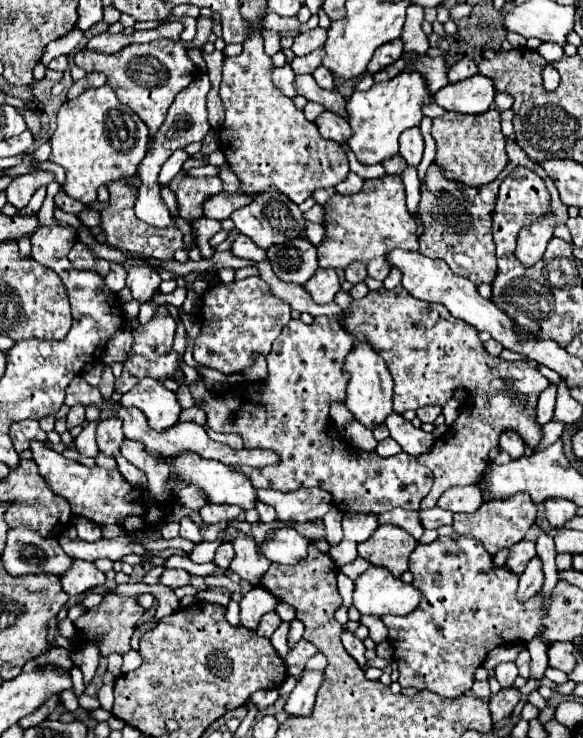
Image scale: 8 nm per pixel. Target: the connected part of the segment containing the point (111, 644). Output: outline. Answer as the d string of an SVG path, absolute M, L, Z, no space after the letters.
M109 593L109 597L105 597L101 605L89 609L89 613L79 617L75 625L77 629L87 631L89 639L105 633L105 639L99 647L101 655L109 653L123 655L131 649L129 639L143 613L145 609L139 605L137 597Z

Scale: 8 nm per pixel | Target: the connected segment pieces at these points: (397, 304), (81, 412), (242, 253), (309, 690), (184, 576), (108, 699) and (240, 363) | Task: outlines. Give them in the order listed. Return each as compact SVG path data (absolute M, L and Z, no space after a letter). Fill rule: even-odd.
M387 289L369 291L363 299L357 299L351 303L351 311L347 315L345 327L357 339L367 339L385 359L395 381L393 409L397 413L403 413L407 409L419 409L425 405L443 407L453 397L455 387L463 387L469 393L469 401L471 401L469 415L457 417L457 421L445 433L447 441L437 441L429 453L423 453L421 457L417 457L417 461L429 467L435 477L433 489L421 501L421 509L431 509L449 487L477 485L481 481L483 471L489 465L487 453L491 451L491 447L499 443L499 435L505 429L517 431L523 437L523 441L531 445L531 449L537 447L541 439L541 427L535 425L535 405L537 405L539 393L549 385L549 379L539 373L539 365L533 361L505 361L489 355L483 347L483 341L479 339L479 331L473 329L473 325L465 325L465 321L457 321L457 317L453 317L444 305L417 301L415 297L407 294L407 292L401 292L393 295L393 290Z
M73 405L69 415L67 415L67 429L83 425L83 421L85 421L85 407L83 405Z
M239 235L235 239L235 243L231 245L231 253L235 257L241 257L241 259L251 259L251 261L265 261L267 259L267 251L253 245L253 241L249 241L249 237L245 235Z
M305 671L303 679L297 683L297 687L291 691L287 703L285 703L285 713L293 717L307 717L313 711L315 705L315 693L323 681L321 671Z
M165 569L159 583L167 585L171 589L177 589L177 587L189 585L191 583L191 575L187 571L183 571L183 569Z
M114 684L103 685L97 695L101 708L111 712L114 704Z
M247 277L229 285L213 285L201 297L197 317L201 323L201 335L193 349L195 361L229 375L249 367L255 355L267 355L271 351L271 343L291 319L291 307L273 297L265 281L259 277ZM209 359L213 365L209 365Z

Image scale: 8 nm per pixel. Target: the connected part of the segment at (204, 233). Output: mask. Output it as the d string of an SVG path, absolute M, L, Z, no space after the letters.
M201 217L201 221L193 221L193 229L197 233L197 245L203 257L211 257L213 249L209 247L209 239L221 231L221 223L219 221L211 221L207 217Z

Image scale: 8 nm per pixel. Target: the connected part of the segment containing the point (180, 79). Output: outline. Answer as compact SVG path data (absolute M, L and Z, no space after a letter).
M197 17L196 36L192 41L169 41L169 39L157 39L151 43L133 43L127 45L125 49L113 53L113 55L101 55L93 51L77 51L75 53L75 65L85 69L87 73L91 71L101 71L107 77L107 83L113 87L117 93L119 101L127 107L131 107L143 123L149 127L149 135L157 133L159 125L165 121L165 113L169 105L173 103L175 95L185 89L197 75L197 67L189 59L187 51L191 48L201 49L208 41L212 33L212 22L209 17Z

